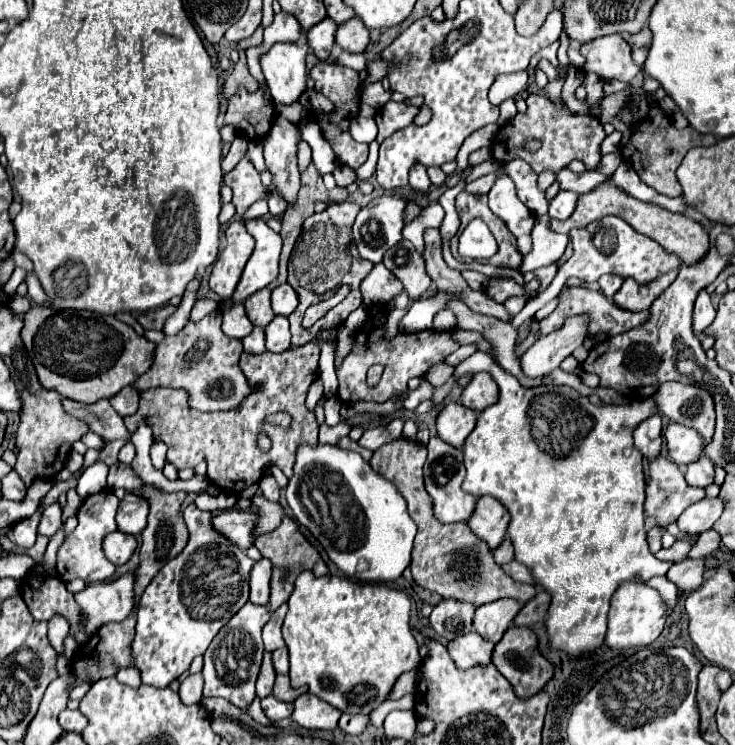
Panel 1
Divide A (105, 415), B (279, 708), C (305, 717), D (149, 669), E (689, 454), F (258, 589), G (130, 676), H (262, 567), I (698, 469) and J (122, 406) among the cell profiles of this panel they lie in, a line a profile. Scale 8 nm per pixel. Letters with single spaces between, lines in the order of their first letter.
A
B
C
D
E
F H
G
I
J

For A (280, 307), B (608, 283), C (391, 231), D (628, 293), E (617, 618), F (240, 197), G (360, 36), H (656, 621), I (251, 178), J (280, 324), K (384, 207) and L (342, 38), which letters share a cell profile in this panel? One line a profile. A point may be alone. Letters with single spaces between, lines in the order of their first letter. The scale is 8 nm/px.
A
B
C K
D
E H
F I
G L
J

